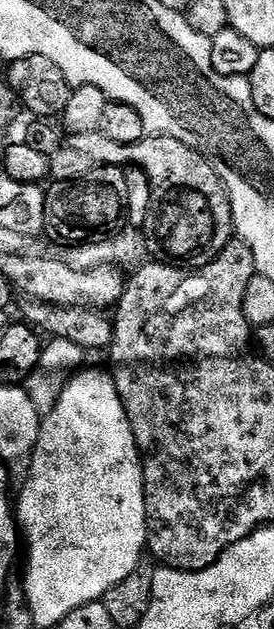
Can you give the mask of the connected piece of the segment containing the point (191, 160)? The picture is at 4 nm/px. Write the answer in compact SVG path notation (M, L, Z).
M99 130L91 133L70 134L68 146L82 151L99 167L140 167L147 173L151 185L149 218L145 221L143 234L149 242L154 260L182 269L206 267L208 263L234 238L233 214L229 196L217 178L213 167L195 149L175 141L175 137L150 134L135 145L123 145L103 137Z

